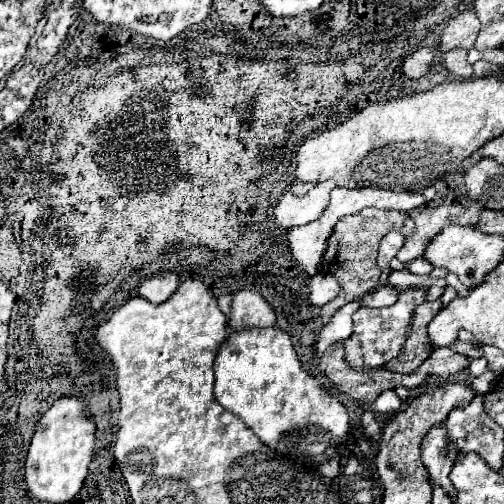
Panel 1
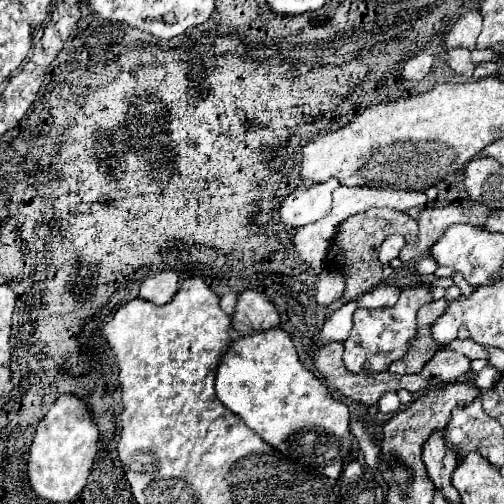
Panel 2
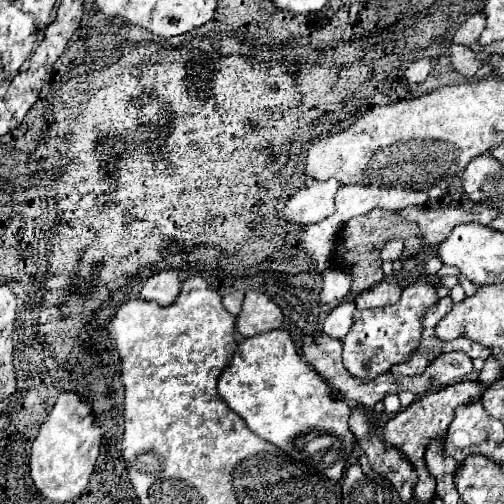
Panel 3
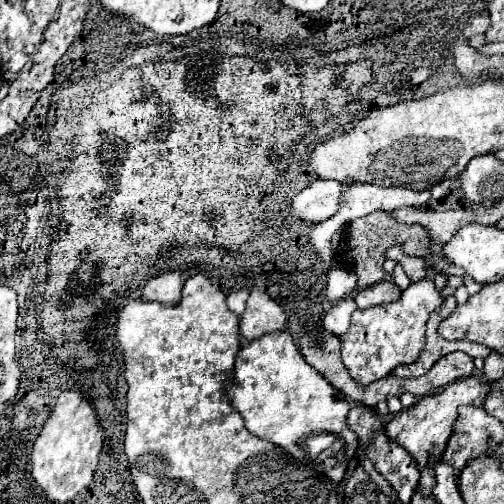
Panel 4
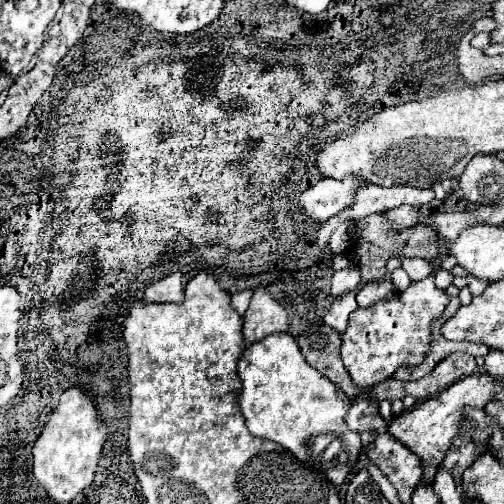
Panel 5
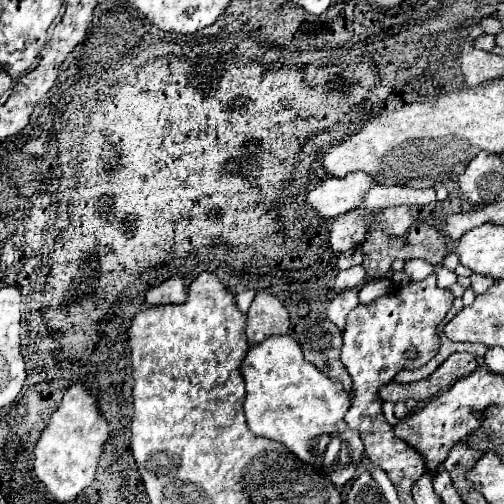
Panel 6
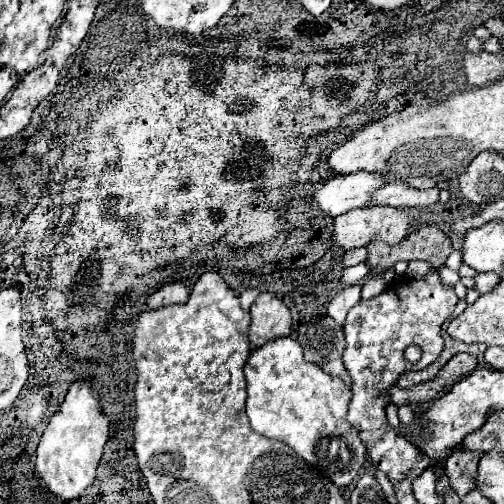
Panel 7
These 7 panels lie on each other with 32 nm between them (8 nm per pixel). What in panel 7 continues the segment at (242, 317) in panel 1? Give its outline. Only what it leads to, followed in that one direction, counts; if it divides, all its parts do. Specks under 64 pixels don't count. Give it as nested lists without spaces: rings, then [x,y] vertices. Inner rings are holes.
[[[260,294],[250,308],[250,316],[252,322],[248,328],[248,338],[252,348],[258,348],[272,338],[290,336],[292,332],[290,310],[274,294]]]

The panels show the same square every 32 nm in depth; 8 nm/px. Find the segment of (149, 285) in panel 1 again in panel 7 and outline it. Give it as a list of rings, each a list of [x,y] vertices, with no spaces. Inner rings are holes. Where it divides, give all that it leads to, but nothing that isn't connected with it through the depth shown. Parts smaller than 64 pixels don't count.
[[[170,282],[152,292],[146,300],[148,308],[162,308],[168,304],[184,304],[188,300],[190,290],[182,282]]]

